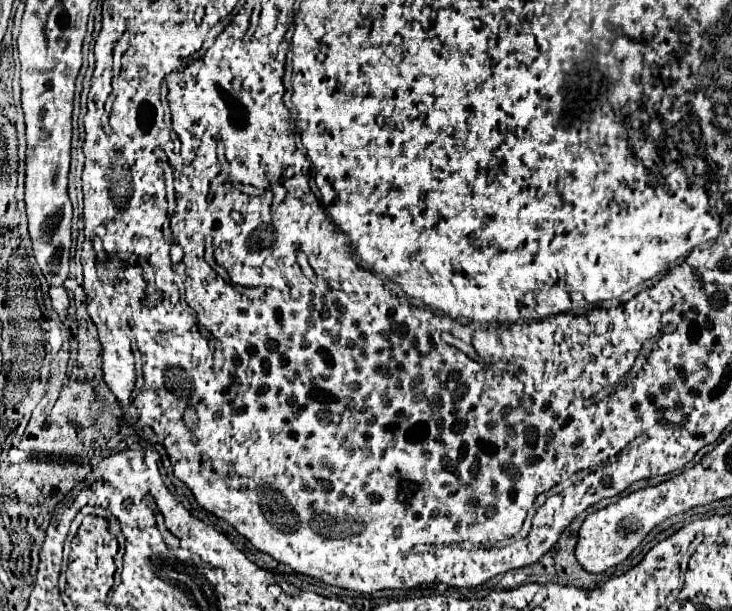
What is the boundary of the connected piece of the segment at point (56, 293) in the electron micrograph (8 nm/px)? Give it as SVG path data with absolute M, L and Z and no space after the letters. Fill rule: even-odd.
M50 289L50 299L58 313L62 313L62 309L68 307L68 291L66 289Z

